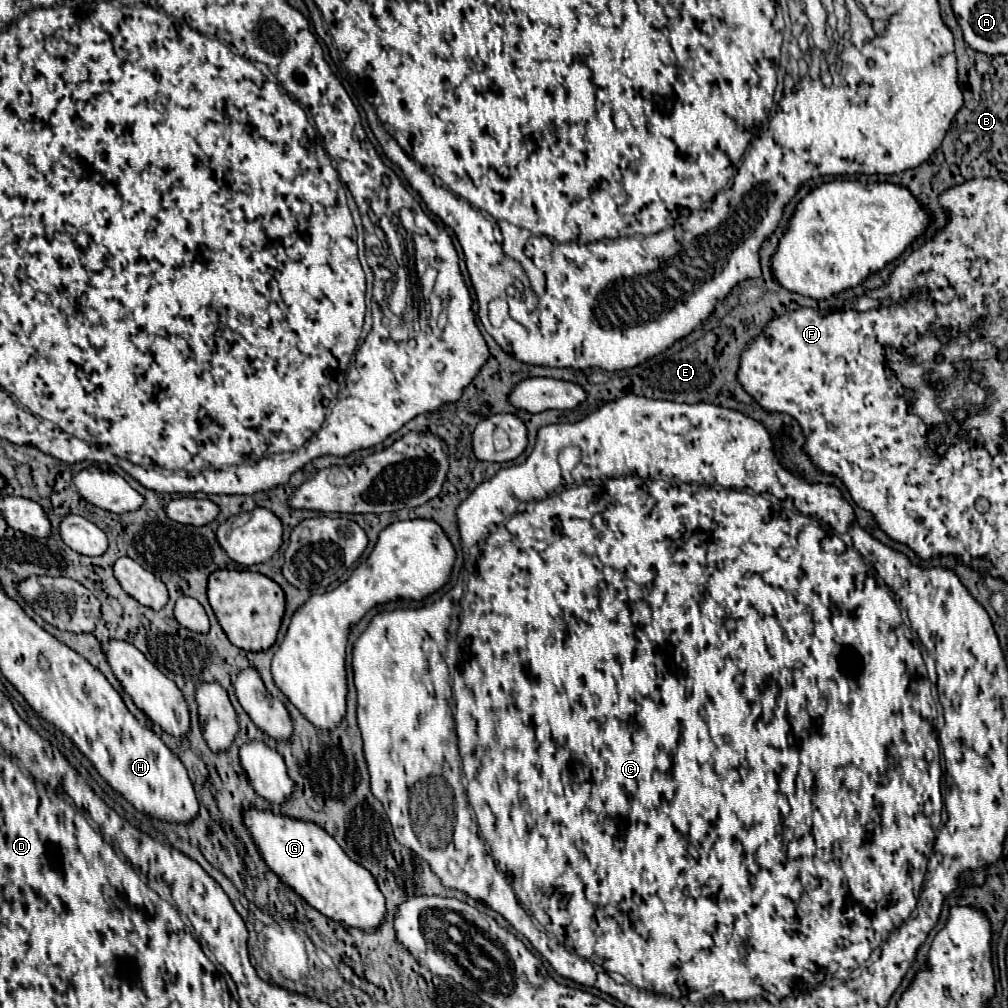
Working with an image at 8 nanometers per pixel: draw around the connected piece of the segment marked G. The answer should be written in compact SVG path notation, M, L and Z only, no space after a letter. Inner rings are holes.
M248 810L244 814L244 824L270 870L278 874L286 886L296 890L310 906L332 920L364 932L376 932L384 924L386 898L380 894L374 876L358 862L352 862L352 858L344 854L340 844L326 830L312 822L258 810Z

